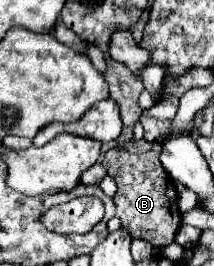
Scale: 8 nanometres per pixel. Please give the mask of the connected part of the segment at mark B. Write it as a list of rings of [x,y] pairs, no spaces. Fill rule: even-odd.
[[[148,140],[128,142],[128,144],[118,144],[110,148],[102,160],[102,166],[104,168],[108,166],[106,168],[108,176],[112,176],[118,184],[114,204],[116,204],[116,216],[120,218],[122,228],[128,230],[132,238],[142,238],[156,248],[164,248],[174,242],[174,236],[182,220],[178,210],[178,196],[168,196],[168,192],[172,190],[172,182],[168,174],[164,172],[158,156],[160,156],[158,142],[148,142]],[[150,176],[152,176],[152,182],[150,182]],[[154,226],[158,226],[156,240],[154,236],[150,236],[150,232],[154,232]]]

